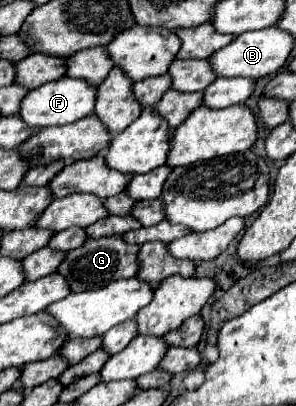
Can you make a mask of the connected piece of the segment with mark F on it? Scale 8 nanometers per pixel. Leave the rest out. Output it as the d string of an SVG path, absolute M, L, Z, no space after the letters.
M60 78L48 84L42 84L40 88L34 88L26 94L22 100L20 108L20 118L34 128L48 128L48 126L60 126L60 124L70 124L76 122L84 116L90 116L96 106L96 86L88 84L82 78Z

